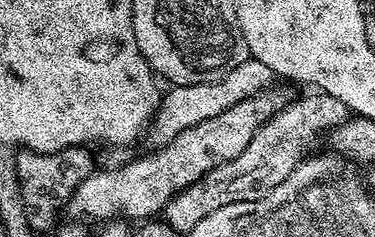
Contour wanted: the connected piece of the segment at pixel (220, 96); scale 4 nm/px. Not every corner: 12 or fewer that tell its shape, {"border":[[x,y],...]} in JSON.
{"border":[[248,59],[221,79],[174,85],[146,134],[150,148],[272,88]]}

